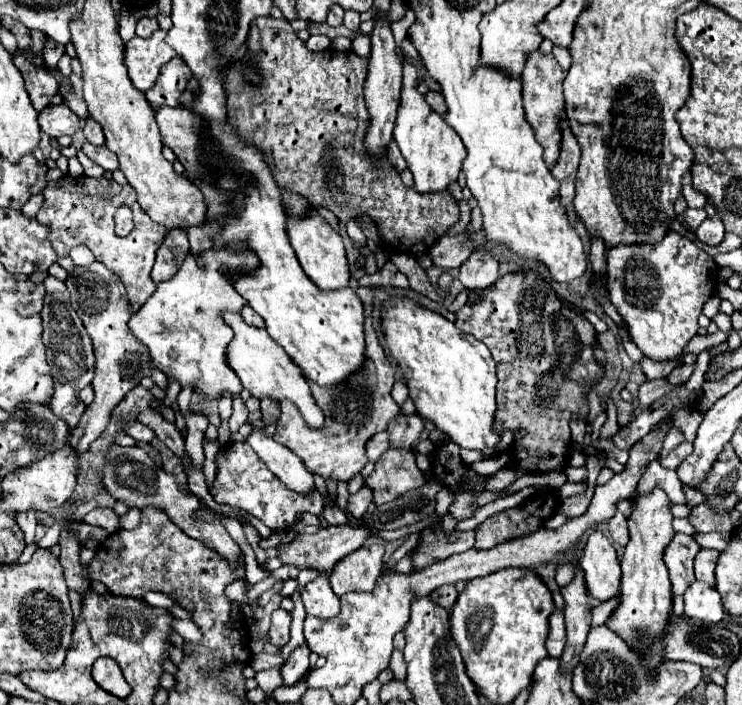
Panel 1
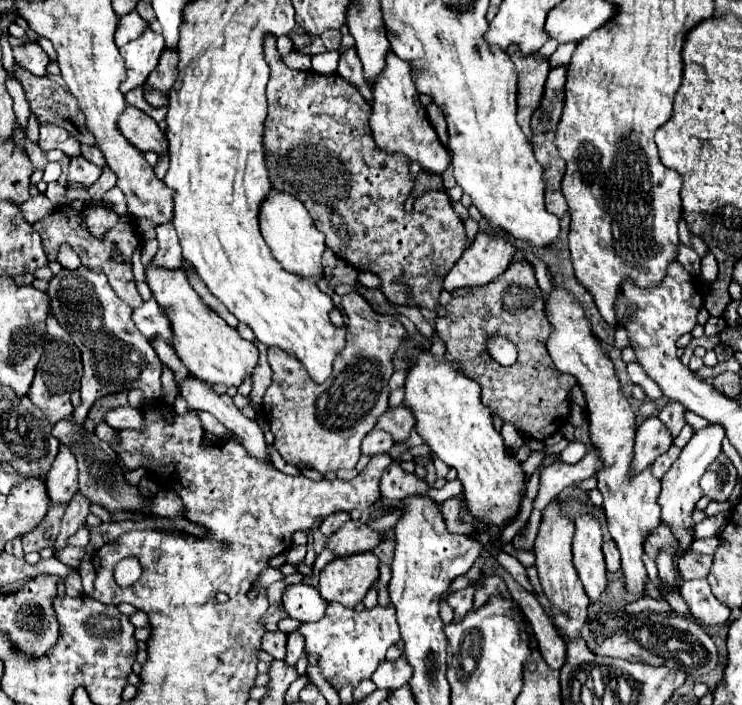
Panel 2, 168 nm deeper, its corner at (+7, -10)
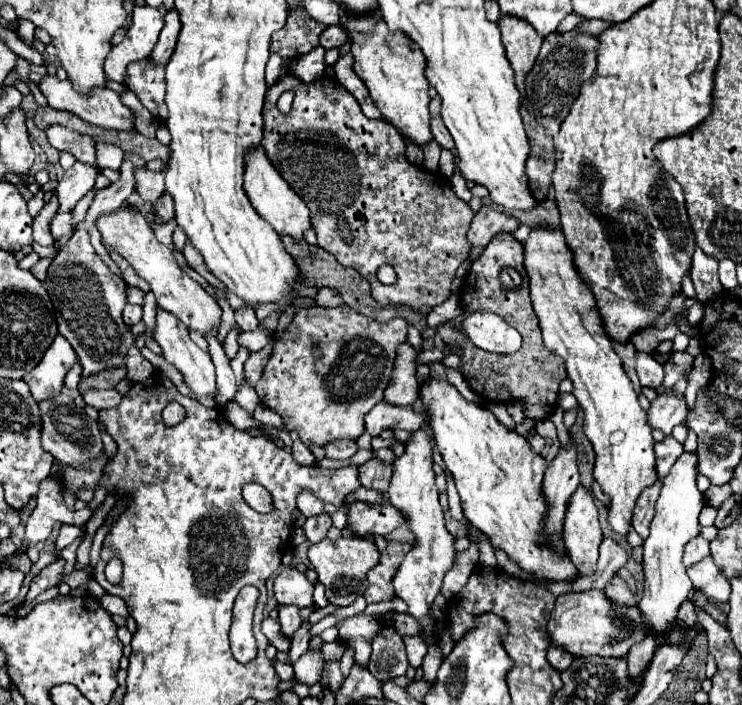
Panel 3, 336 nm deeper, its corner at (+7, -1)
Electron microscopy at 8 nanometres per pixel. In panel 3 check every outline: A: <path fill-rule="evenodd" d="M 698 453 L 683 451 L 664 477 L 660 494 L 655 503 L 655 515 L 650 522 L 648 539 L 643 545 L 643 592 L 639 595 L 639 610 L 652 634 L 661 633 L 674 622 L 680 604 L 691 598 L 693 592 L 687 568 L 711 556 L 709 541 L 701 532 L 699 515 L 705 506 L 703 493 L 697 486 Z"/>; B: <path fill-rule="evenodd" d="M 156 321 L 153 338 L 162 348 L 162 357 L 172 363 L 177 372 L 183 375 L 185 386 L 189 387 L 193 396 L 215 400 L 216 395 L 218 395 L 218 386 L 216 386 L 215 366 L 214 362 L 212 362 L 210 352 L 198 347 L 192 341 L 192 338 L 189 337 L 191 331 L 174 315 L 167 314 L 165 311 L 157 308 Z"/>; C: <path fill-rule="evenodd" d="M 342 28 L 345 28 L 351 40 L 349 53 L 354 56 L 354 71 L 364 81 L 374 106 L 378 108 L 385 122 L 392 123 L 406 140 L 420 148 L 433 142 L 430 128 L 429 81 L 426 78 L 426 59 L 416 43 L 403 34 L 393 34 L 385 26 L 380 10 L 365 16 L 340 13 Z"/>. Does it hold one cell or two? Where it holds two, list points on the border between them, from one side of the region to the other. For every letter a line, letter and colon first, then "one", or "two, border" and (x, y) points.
A: two, border (699, 535), (694, 537), (683, 548), (682, 563), (687, 567)
B: one
C: one

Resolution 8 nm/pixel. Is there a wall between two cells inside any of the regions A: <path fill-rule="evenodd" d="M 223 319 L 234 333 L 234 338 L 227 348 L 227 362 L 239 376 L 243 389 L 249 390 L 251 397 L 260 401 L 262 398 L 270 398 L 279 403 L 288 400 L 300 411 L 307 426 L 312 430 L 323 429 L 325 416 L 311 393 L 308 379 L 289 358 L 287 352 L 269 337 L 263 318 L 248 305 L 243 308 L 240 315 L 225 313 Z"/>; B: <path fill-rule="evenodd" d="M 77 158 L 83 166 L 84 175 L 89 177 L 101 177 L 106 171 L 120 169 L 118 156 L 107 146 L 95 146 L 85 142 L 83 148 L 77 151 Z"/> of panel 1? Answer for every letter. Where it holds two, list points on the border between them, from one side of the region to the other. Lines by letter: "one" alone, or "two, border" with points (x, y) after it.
A: two, border (240, 314), (247, 323), (255, 327), (264, 328)
B: two, border (80, 150), (93, 161), (105, 171)

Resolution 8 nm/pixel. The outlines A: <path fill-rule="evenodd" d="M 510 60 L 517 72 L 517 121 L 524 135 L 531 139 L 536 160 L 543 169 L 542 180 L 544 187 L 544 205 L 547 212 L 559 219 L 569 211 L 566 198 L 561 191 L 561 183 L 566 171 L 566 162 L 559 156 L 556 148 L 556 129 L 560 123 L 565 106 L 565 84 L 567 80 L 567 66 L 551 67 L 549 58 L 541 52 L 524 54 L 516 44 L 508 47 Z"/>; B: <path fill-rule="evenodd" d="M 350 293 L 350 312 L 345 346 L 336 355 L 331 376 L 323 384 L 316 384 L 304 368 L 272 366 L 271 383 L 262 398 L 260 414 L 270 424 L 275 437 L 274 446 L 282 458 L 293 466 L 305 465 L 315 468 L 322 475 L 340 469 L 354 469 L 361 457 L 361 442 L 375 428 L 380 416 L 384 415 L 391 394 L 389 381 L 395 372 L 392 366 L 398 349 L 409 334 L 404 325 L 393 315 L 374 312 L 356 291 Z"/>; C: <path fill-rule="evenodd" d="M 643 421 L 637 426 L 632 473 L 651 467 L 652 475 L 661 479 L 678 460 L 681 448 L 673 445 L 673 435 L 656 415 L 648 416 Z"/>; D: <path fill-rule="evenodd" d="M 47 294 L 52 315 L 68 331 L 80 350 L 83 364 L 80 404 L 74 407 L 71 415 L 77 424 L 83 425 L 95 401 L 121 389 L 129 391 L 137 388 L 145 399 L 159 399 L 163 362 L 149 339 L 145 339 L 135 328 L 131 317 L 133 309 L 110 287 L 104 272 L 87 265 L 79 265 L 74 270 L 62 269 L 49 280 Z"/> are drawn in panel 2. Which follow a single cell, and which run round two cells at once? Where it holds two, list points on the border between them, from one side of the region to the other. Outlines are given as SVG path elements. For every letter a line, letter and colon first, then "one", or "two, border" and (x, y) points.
A: two, border (551, 67), (547, 72), (539, 103), (531, 113), (529, 121), (531, 139)
B: one
C: two, border (673, 445), (664, 451), (651, 466)
D: one

